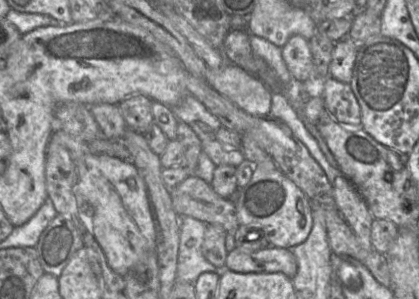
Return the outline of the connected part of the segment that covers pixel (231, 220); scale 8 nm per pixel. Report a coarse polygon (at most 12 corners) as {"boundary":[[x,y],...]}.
{"boundary":[[190,175],[169,189],[174,211],[234,233],[232,200]]}

